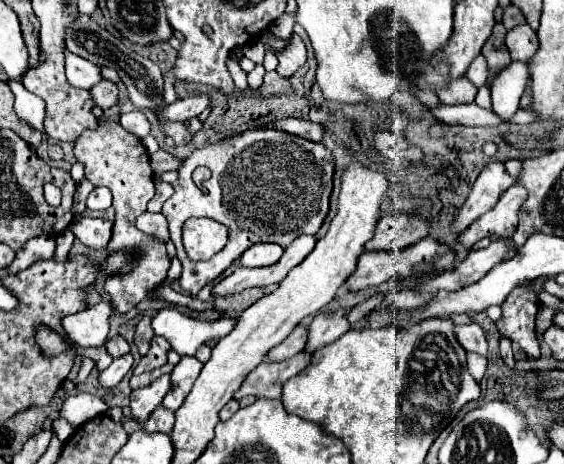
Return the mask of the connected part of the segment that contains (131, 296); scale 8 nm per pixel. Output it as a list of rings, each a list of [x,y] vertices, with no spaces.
[[[101,121],[97,131],[85,131],[75,141],[75,157],[85,167],[85,179],[91,181],[95,187],[103,185],[109,187],[113,193],[113,209],[115,209],[115,223],[113,235],[107,243],[107,253],[131,251],[137,255],[135,267],[129,273],[107,275],[105,279],[105,293],[113,301],[113,305],[125,313],[135,309],[143,299],[153,299],[151,293],[165,283],[169,271],[169,255],[165,243],[153,235],[143,235],[135,227],[135,217],[147,211],[149,199],[155,195],[153,185],[153,169],[149,165],[149,153],[143,143],[127,133],[119,123]]]

